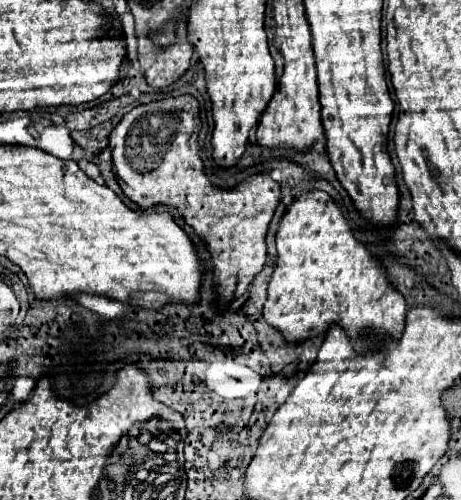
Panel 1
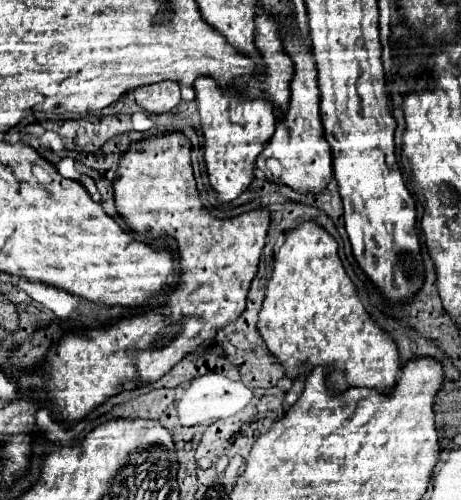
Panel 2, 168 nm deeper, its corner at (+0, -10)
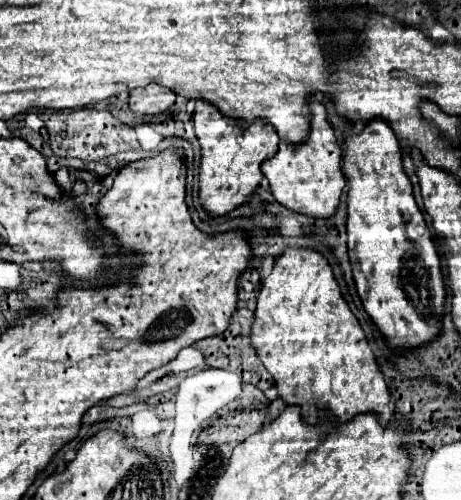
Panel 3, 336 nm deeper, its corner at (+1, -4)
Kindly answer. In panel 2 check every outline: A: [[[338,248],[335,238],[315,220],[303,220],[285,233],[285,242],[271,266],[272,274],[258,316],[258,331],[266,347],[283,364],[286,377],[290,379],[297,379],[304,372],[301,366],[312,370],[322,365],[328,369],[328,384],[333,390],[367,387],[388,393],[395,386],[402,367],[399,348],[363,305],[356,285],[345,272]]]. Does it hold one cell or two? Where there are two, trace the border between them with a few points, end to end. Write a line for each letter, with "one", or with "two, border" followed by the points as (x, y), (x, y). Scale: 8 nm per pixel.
A: one

